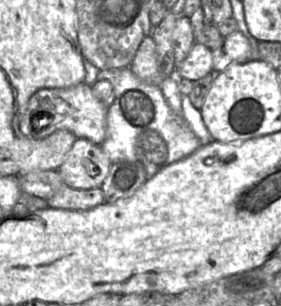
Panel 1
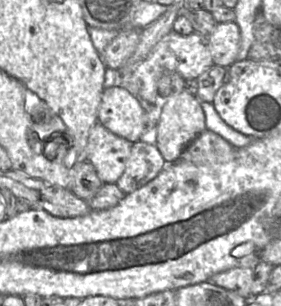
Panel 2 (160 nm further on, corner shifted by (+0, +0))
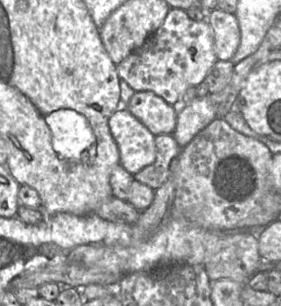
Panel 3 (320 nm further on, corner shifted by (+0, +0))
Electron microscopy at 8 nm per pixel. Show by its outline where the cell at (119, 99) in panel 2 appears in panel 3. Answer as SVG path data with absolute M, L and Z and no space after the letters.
M136 91L125 107L155 136L173 134L178 107L168 104L152 91Z

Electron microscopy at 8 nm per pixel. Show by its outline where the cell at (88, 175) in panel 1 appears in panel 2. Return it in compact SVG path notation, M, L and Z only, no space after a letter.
M96 123L91 127L87 143L87 161L93 165L97 177L103 184L114 184L121 177L133 144L127 139L112 133L101 123Z

